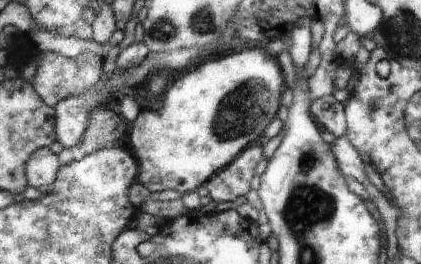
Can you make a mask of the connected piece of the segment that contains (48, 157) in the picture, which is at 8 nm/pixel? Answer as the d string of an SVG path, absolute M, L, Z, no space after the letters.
M50 147L36 150L25 164L26 181L29 186L44 189L54 186L53 180L59 170L59 160Z

